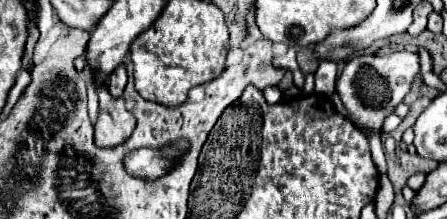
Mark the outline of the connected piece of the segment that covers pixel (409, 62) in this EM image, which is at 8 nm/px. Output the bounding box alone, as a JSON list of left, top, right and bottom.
[336,51,420,173]

